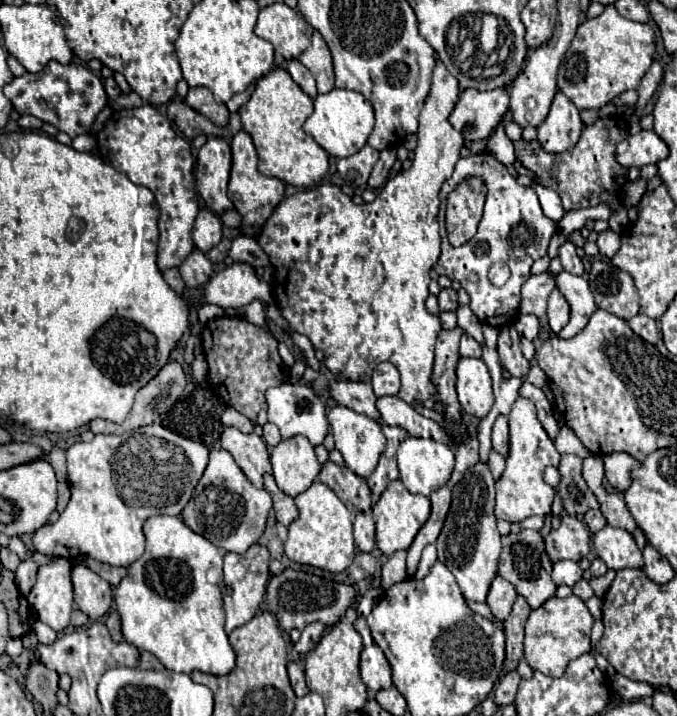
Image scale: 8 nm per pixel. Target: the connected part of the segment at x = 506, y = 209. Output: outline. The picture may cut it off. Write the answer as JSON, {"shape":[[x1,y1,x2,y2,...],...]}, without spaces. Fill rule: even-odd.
{"shape":[[485,151,481,155,461,157,455,165,453,175,441,187,439,199,441,199,439,223,441,223,443,245,441,245,441,257,435,265,435,271,439,275,447,275,449,279,457,279,461,283,461,287,471,297,469,307,473,309,473,313,477,315,477,319,481,323,487,323,491,327,501,327,507,319,513,319,517,315,521,285,531,277,531,265,539,257,547,255,549,241,557,233,557,223,543,215,535,189,517,185,515,177,507,171,507,167,489,151],[471,175,481,177,489,189,487,201,485,201,485,215,483,215,483,219,479,223,479,231,473,239,469,239,465,245,461,245,457,249,449,249,449,241,447,241,445,225,443,225,445,195,451,189,455,189,457,183,461,183,465,177,471,177],[519,223,521,223,521,231,515,233],[495,263,507,263,507,267,511,269,511,279,507,281,505,291,501,287,491,285,491,281,489,281,489,269]]}

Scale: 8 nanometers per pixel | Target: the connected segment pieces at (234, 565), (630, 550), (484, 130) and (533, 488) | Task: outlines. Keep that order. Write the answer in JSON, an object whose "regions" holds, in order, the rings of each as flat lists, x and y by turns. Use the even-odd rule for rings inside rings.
{"regions":[[[251,545,243,555,227,553,225,565,223,565,225,581,223,581,223,603,225,603,225,631,231,633,233,629,245,625,259,609,267,581,269,581,269,551,263,545]],[[605,525,593,535,593,547,599,559,607,563,609,569,627,569,643,567,643,555,635,539,625,529,615,529]],[[465,89,451,111,451,125,465,141,485,139,509,109,509,93,505,89,477,91]],[[519,397,509,413,509,435,511,435,511,449,507,457,507,467,503,475,497,479,495,489,497,489,497,499,495,499,495,517,505,519,505,521,523,521,527,517,545,517,551,513,551,505,555,499,555,489,549,487,543,481,543,469,553,465,559,465,559,453,541,427,537,415,535,415,535,405]]]}

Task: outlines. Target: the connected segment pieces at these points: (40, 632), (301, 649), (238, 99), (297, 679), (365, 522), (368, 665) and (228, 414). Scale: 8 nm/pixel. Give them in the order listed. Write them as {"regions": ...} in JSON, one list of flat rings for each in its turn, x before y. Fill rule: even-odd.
{"regions":[[[41,621,33,623,33,633,39,639,39,643,43,643,43,645,51,645,55,641,55,637,57,637,57,633,49,625,45,625]],[[311,623,309,627,305,627,303,633,301,633,301,639,295,643,297,653,307,653,307,651,311,651,311,649,321,641,323,631,325,631,325,625,323,625,323,623],[315,625,319,625,319,629,317,629]],[[256,82,252,83,248,89,242,93,236,94,229,103,227,103,227,107,229,107,229,111,233,113,233,111,237,111,241,105,245,104,245,101,251,97,251,94,253,93,254,89,256,87]],[[289,663,287,665,287,671,289,671,289,679,291,679,291,685,293,685,293,691,297,697,303,697,309,693,307,685,305,685,305,675,303,675,303,669,297,665,297,663]],[[359,513,353,521,355,543,361,553,371,553,375,549,375,519,371,513]],[[377,645,365,647,361,653,361,679,371,693,393,687,391,665]],[[227,407,227,409,223,411,221,421,223,421,225,427,235,427,235,429,239,429,241,433,253,433,253,423,251,423,247,417,243,417,241,413,237,413,235,409,231,409,231,407]]]}

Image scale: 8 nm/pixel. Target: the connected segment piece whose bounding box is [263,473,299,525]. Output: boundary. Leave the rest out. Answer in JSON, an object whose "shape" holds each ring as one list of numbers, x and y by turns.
{"shape":[[265,473,263,477,265,477,265,489,269,491,269,495,271,495,271,499,273,499,273,509,275,509,277,521,283,523,283,525,291,525,291,521,295,521,295,517,299,515,293,497,285,495,285,493,277,487,273,475]]}

